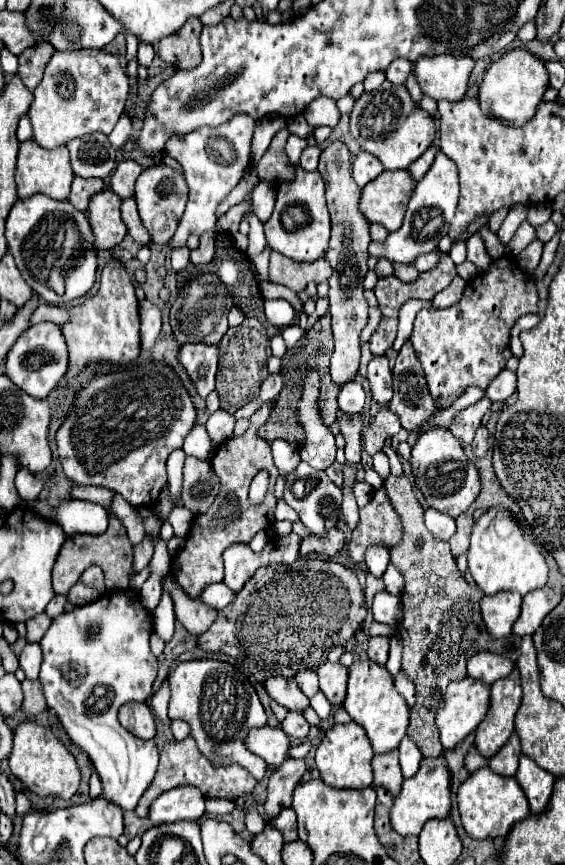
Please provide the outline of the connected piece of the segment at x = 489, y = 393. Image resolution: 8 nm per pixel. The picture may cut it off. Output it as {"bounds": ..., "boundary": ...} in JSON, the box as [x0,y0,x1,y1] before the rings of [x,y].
{"bounds":[485,366,517,402],"boundary":[[[505,366],[499,372],[499,376],[491,380],[491,384],[485,390],[485,396],[491,398],[493,402],[503,402],[515,394],[515,388],[517,388],[517,374]]]}

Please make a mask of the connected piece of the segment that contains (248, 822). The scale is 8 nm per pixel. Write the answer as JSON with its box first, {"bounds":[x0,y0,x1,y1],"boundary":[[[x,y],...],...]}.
{"bounds":[245,808,267,834],"boundary":[[[249,808],[249,810],[247,810],[247,816],[245,816],[245,826],[247,826],[247,830],[249,830],[251,834],[259,834],[259,832],[265,830],[267,822],[259,816],[259,812],[257,812],[255,808]]]}

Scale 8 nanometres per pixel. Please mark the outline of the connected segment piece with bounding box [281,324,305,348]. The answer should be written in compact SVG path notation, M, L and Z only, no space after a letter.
M289 324L289 326L287 326L287 328L283 328L283 332L281 332L281 336L283 336L283 340L285 340L287 348L295 346L295 342L297 342L303 334L305 334L305 332L303 332L297 324Z

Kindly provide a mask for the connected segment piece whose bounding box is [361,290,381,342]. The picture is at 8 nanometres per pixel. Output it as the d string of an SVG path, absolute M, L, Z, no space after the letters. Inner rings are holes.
M371 290L365 292L365 300L367 300L367 304L369 304L369 322L367 322L367 326L363 328L363 332L361 332L361 340L363 340L363 342L367 342L367 340L371 338L371 334L375 332L375 328L379 326L379 320L381 320L381 312L379 312L375 294L373 294Z

